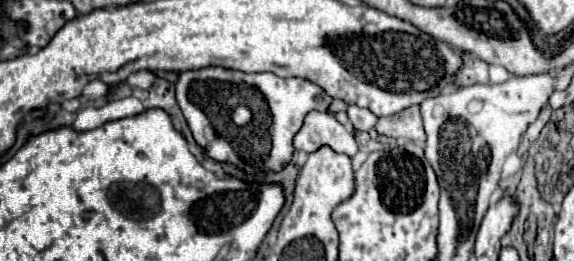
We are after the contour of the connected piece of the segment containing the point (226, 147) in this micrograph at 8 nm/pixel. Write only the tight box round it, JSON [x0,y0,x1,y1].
[176,66,332,174]

